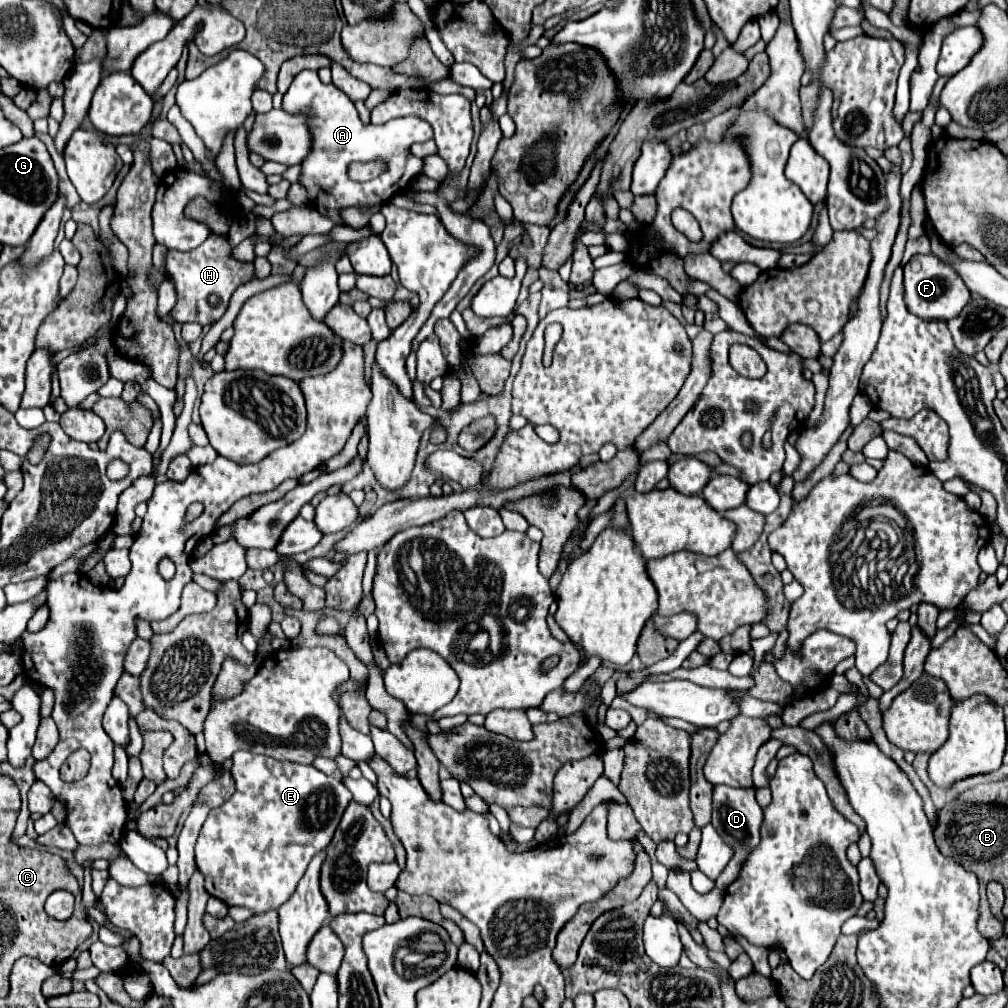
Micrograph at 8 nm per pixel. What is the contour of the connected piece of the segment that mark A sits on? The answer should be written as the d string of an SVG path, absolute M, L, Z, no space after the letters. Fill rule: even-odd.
M303 70L283 96L283 110L289 114L307 114L307 126L311 132L311 150L301 160L299 184L307 190L307 202L325 218L335 224L345 224L341 218L343 208L373 208L381 206L395 196L395 192L407 190L411 180L419 174L421 158L415 158L409 148L415 142L425 142L433 138L433 128L419 116L403 116L389 120L383 126L363 124L355 104L333 84L323 84L317 72ZM385 160L387 172L365 184L353 182L347 176L347 166L351 162Z

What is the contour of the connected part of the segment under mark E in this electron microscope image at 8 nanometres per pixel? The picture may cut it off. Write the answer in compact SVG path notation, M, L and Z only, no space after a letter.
M247 750L235 752L232 756L232 761L233 765L231 766L230 772L233 774L233 778L235 778L237 790L235 790L235 794L233 794L225 804L221 804L219 808L213 808L213 810L211 810L207 822L205 822L203 828L201 828L201 834L199 834L199 838L197 838L197 844L195 844L195 862L197 862L197 868L199 868L199 870L203 872L203 876L205 876L205 890L207 890L211 896L223 900L227 906L245 906L245 908L255 910L257 914L263 914L263 912L269 912L269 910L277 910L283 902L289 900L289 896L293 894L297 882L299 882L301 876L305 874L305 870L307 870L311 858L313 858L315 854L319 854L321 850L325 850L327 844L331 842L333 832L335 832L335 828L337 828L337 824L339 824L339 820L341 820L341 816L343 816L347 804L353 800L353 796L351 796L351 792L345 788L343 782L339 782L339 780L335 780L335 778L331 778L331 776L319 772L315 766L305 766L305 764L287 762L287 760L275 760L275 758L255 754Z

